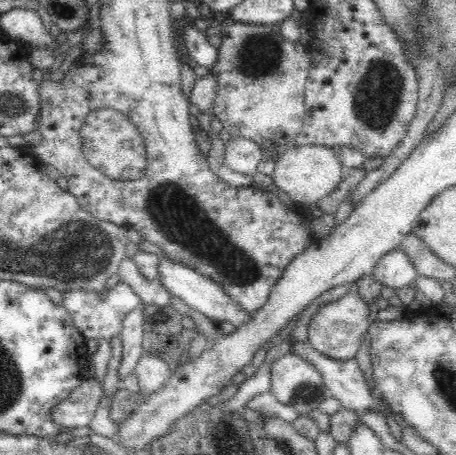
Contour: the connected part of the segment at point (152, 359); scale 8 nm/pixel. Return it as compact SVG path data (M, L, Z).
M143 354L135 368L141 395L158 392L168 382L173 373L168 365L155 355Z

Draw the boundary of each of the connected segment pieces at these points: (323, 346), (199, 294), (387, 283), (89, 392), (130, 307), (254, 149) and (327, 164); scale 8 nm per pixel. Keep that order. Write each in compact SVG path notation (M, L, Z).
M358 282L350 283L346 288L348 288L346 294L338 301L323 305L316 310L306 331L310 347L335 360L355 358L357 352L365 342L366 335L369 334L371 324L369 322L369 306L364 301L364 296L360 296Z
M165 257L159 262L158 273L158 279L171 295L178 296L188 307L202 313L214 324L226 321L238 329L242 328L242 326L246 326L246 324L252 320L252 314L246 313L238 303L234 302L234 300L224 292L224 289L212 280L209 280L208 277L204 277L202 274L195 272L194 269L188 265L180 263L179 261L172 261L168 257Z
M399 246L380 256L372 274L383 287L395 290L408 287L418 276L414 265Z
M96 377L82 381L64 400L53 406L51 418L65 429L89 427L95 416L102 389Z
M118 282L110 291L103 287L100 291L73 289L63 294L63 308L72 316L74 327L80 331L85 340L106 340L122 338L122 328L125 317L142 304L135 291L124 282Z
M242 137L231 138L225 144L223 163L234 172L251 177L264 159L263 151L256 142Z
M288 145L274 157L275 168L270 182L281 188L299 207L316 206L325 199L343 177L344 166L331 147L318 145Z

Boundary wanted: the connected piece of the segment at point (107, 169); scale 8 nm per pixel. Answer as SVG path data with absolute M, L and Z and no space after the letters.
M112 107L96 108L88 112L80 127L81 147L88 162L103 172L108 180L134 181L144 176L146 149L137 126Z

